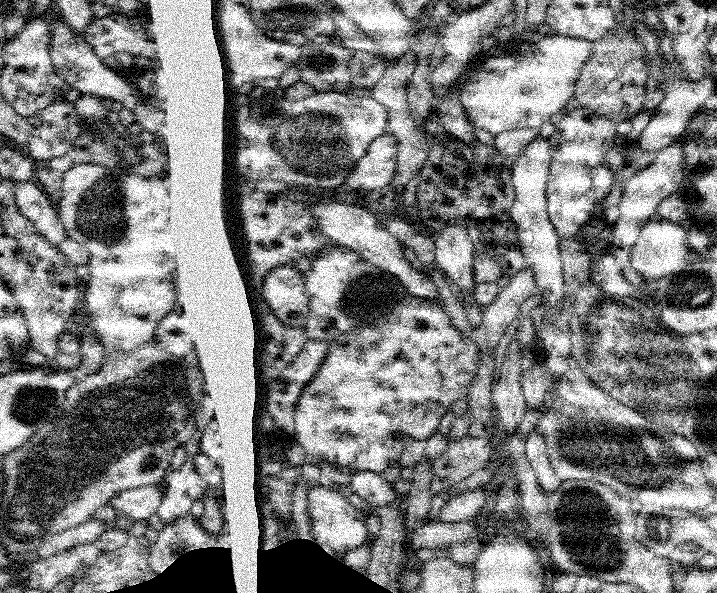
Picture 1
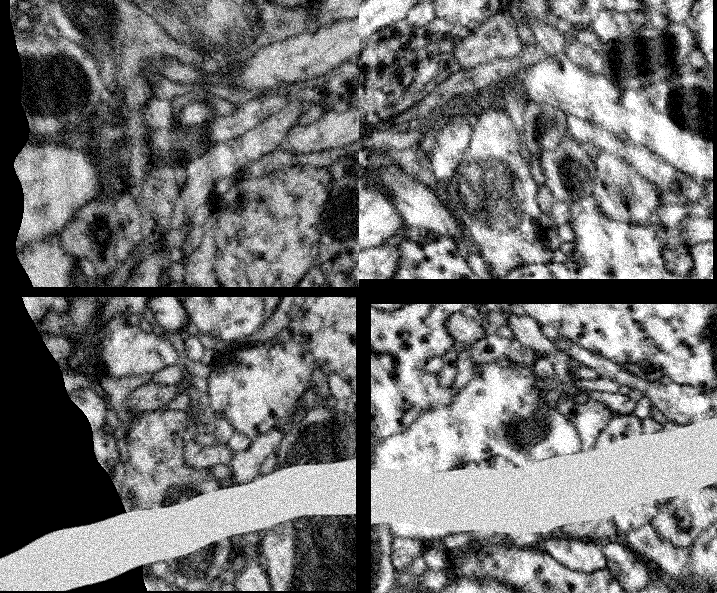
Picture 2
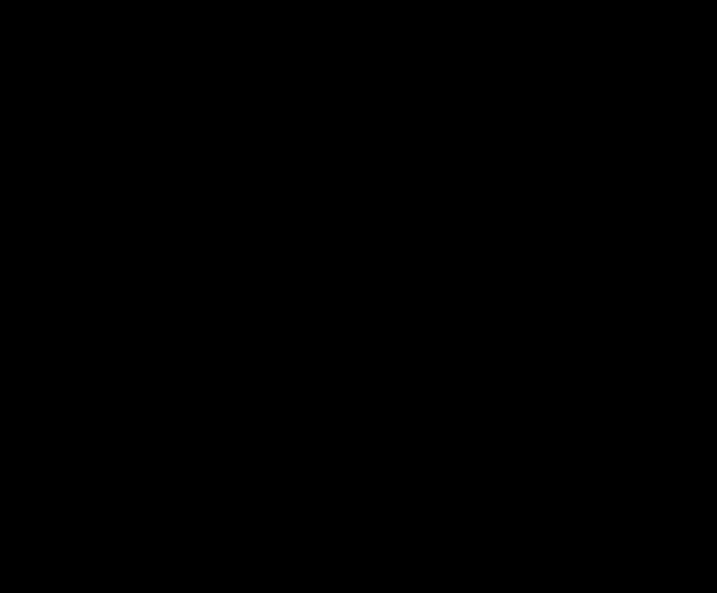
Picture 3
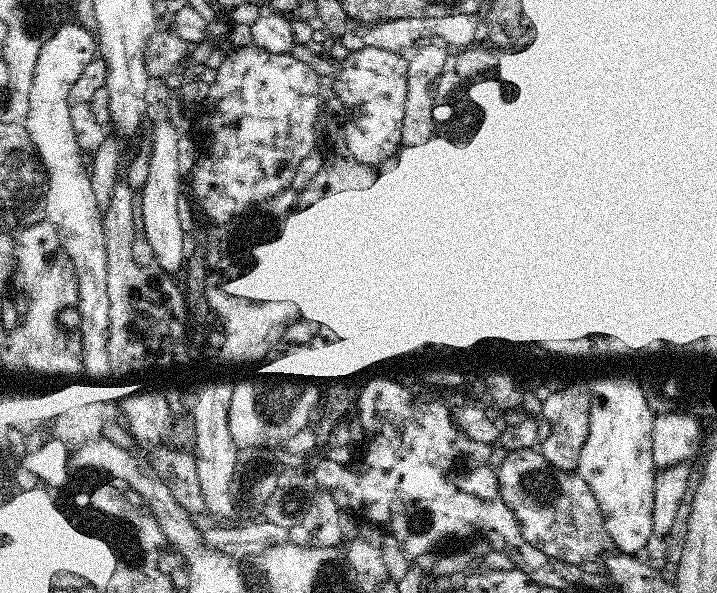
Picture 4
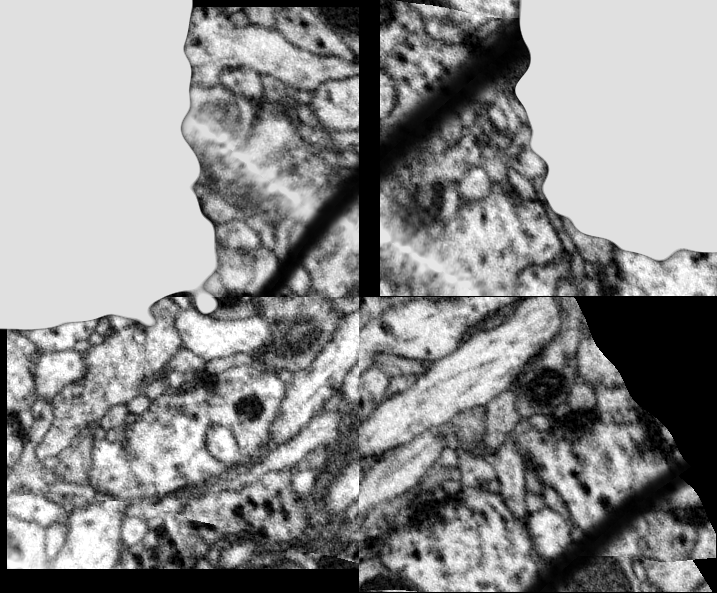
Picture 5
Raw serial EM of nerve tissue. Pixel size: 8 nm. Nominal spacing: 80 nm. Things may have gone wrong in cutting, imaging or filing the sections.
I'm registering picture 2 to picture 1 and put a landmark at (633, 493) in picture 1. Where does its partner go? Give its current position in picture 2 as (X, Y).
(60, 27)

